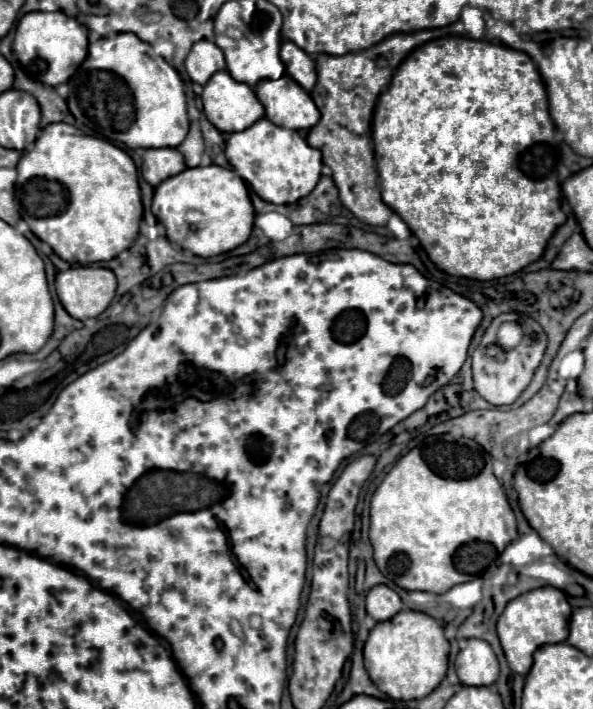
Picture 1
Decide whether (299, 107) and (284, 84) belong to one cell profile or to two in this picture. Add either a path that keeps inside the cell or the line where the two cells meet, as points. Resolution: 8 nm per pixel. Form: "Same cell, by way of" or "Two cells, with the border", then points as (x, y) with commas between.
Same cell, by way of (276, 86)

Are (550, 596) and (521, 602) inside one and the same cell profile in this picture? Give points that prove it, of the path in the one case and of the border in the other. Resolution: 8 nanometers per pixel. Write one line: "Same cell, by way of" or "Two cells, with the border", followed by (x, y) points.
Same cell, by way of (536, 595)

